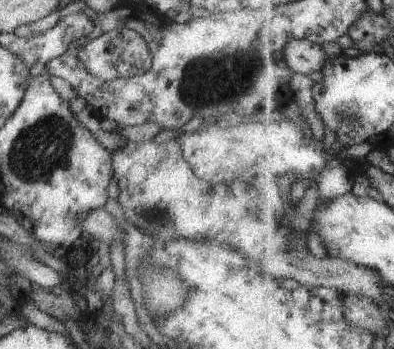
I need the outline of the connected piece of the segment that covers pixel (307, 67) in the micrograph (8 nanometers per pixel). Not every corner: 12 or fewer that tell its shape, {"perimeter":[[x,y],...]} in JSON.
{"perimeter":[[309,38],[281,51],[295,76],[321,71],[328,57]]}

